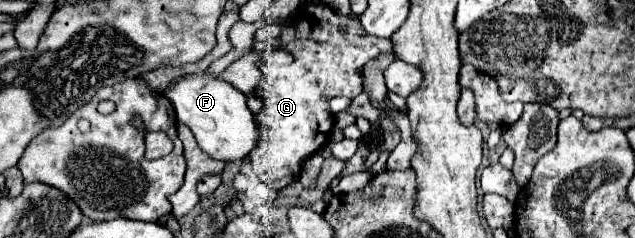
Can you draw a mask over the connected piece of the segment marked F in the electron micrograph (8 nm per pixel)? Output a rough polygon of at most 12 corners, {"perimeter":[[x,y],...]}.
{"perimeter":[[208,74],[166,96],[214,160],[240,160],[268,137],[246,96]]}

